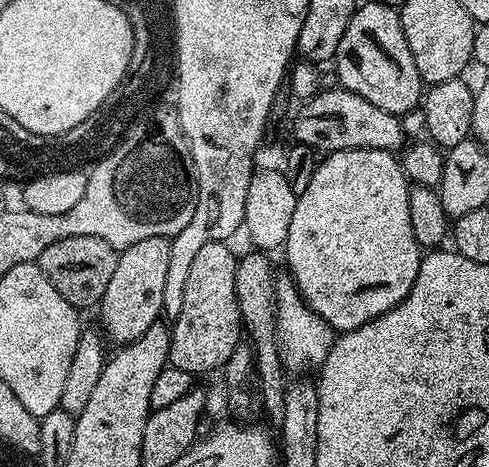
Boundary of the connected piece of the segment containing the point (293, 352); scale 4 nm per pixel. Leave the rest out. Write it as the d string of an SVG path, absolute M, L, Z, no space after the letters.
M278 275L274 279L276 295L276 343L282 368L290 375L310 375L321 370L328 351L332 351L336 340L336 331L320 315L307 307L298 284L289 275Z

